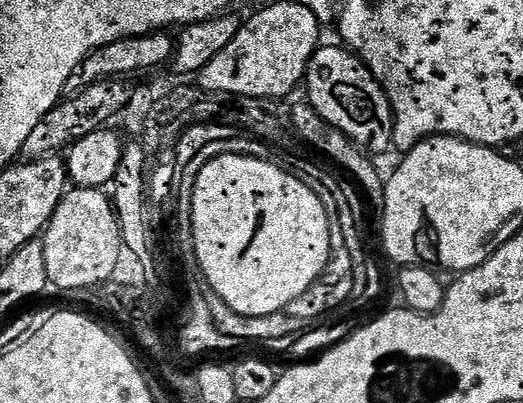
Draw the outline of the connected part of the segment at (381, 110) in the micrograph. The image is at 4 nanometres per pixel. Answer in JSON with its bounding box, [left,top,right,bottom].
[307,45,393,156]

